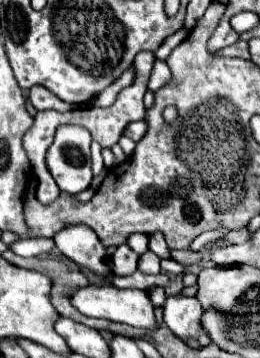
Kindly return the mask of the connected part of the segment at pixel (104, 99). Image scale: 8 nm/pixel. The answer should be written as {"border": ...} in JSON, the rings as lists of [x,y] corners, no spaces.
{"border":[[[134,67],[128,69],[128,73],[124,73],[124,77],[120,77],[120,81],[112,83],[104,93],[100,93],[100,95],[92,101],[92,105],[96,105],[96,107],[108,107],[108,105],[112,105],[114,99],[116,99],[116,95],[120,93],[120,89],[124,89],[126,85],[132,83],[132,81],[130,81],[132,77],[134,77]]]}

